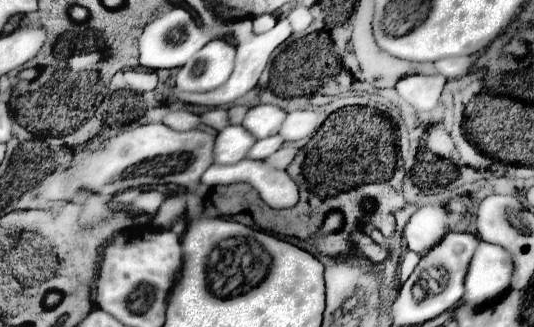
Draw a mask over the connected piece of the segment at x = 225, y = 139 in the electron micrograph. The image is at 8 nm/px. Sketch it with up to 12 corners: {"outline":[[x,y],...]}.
{"outline":[[240,125],[220,129],[214,163],[242,161],[256,139]]}

